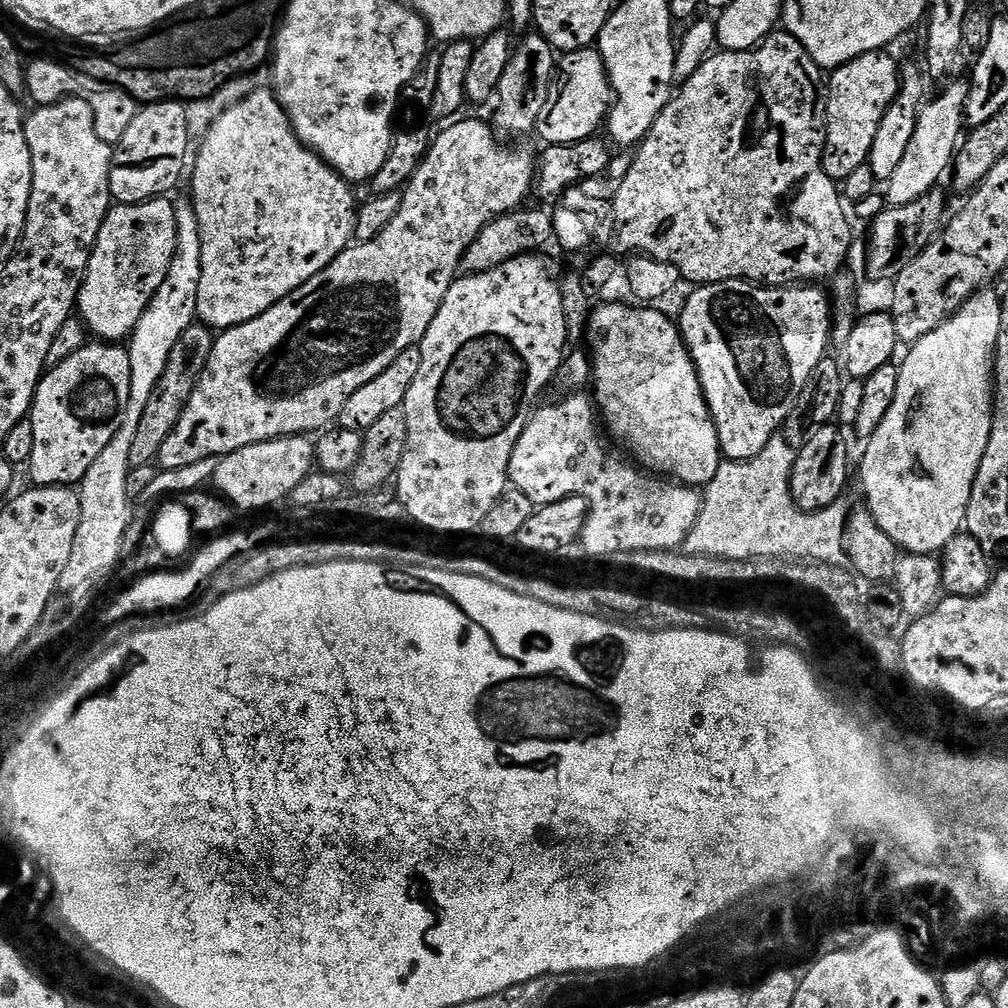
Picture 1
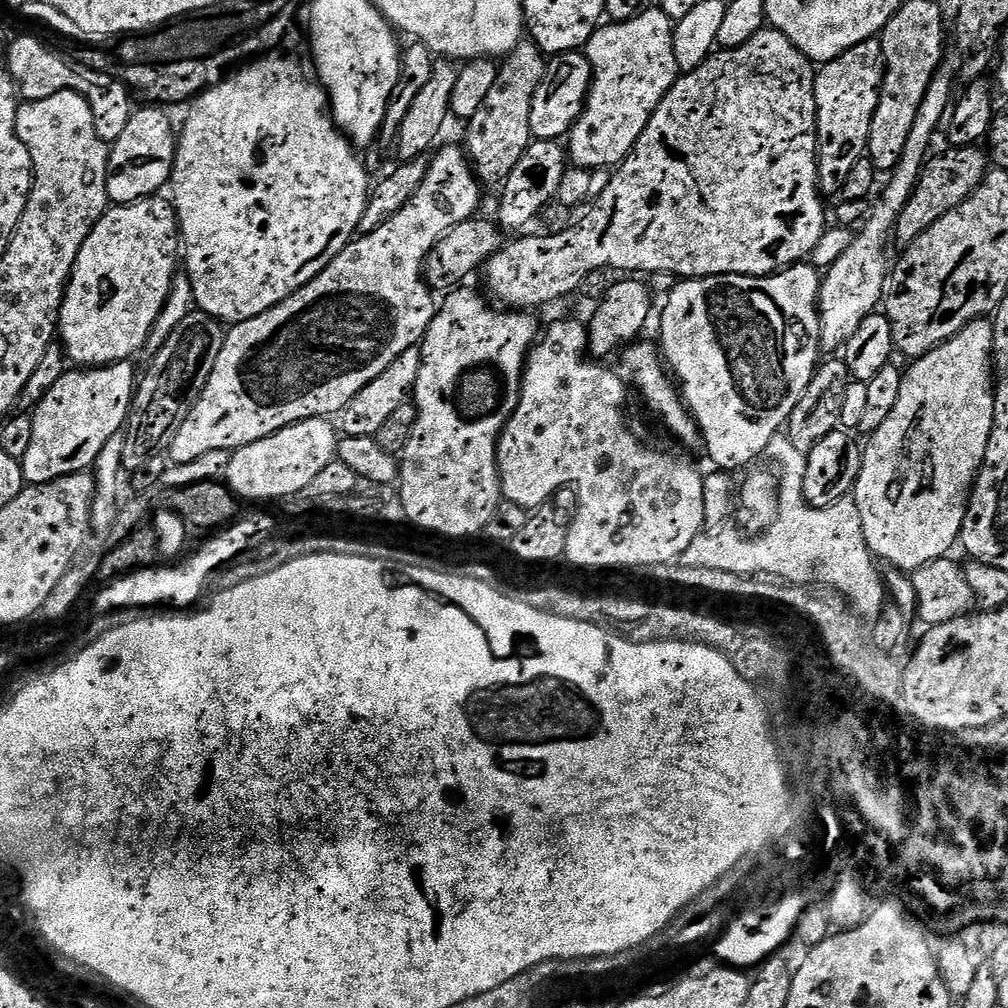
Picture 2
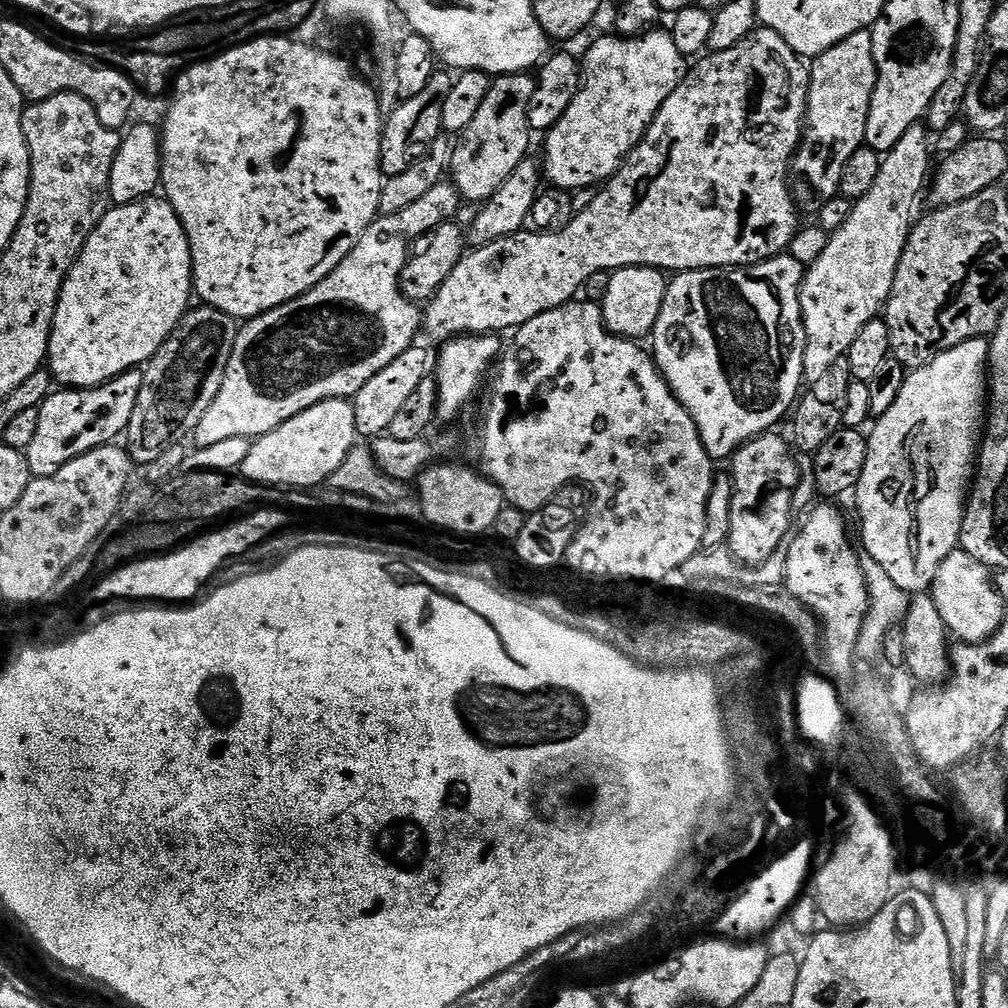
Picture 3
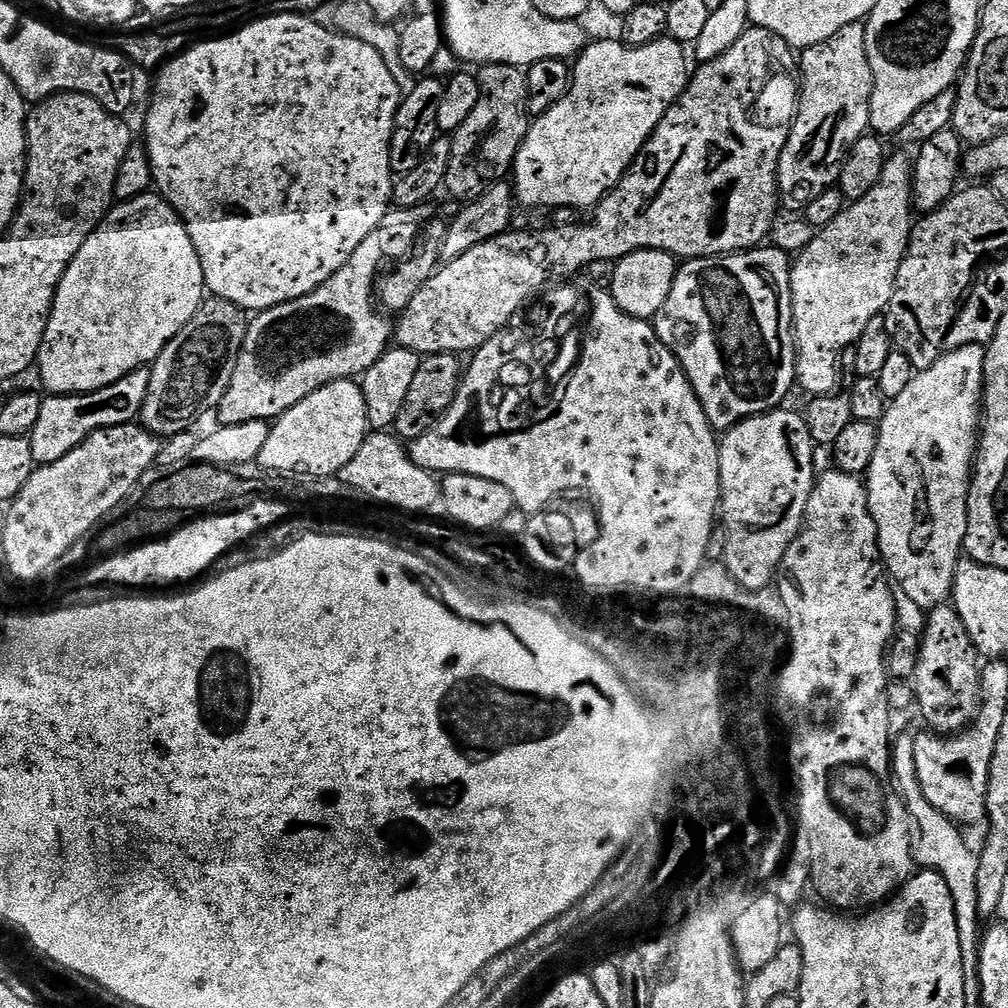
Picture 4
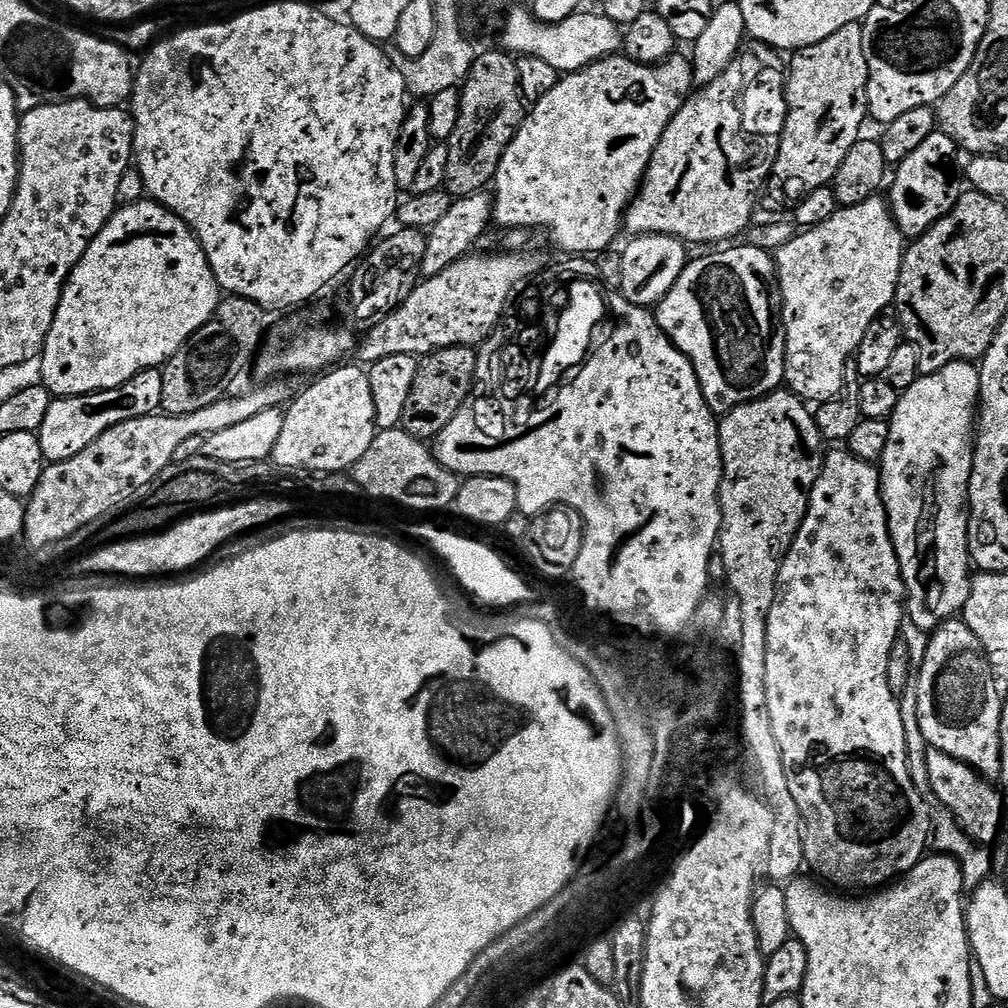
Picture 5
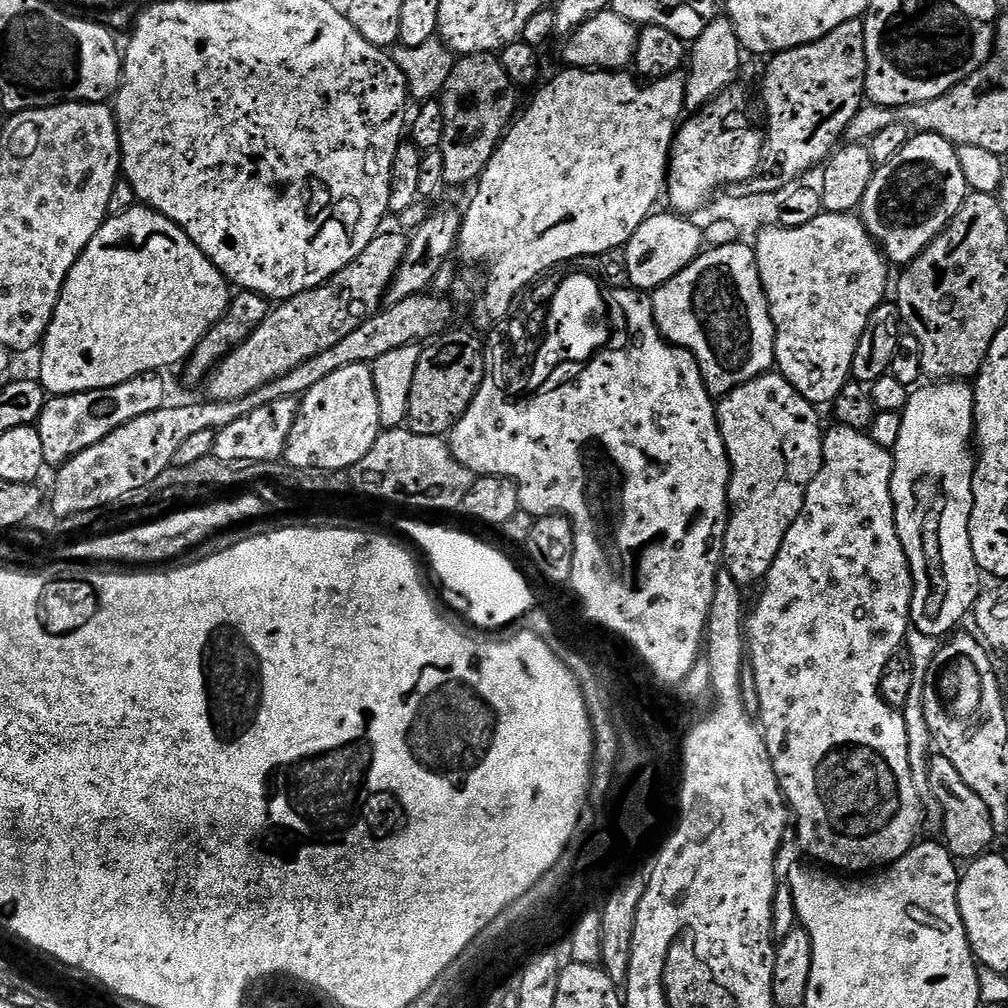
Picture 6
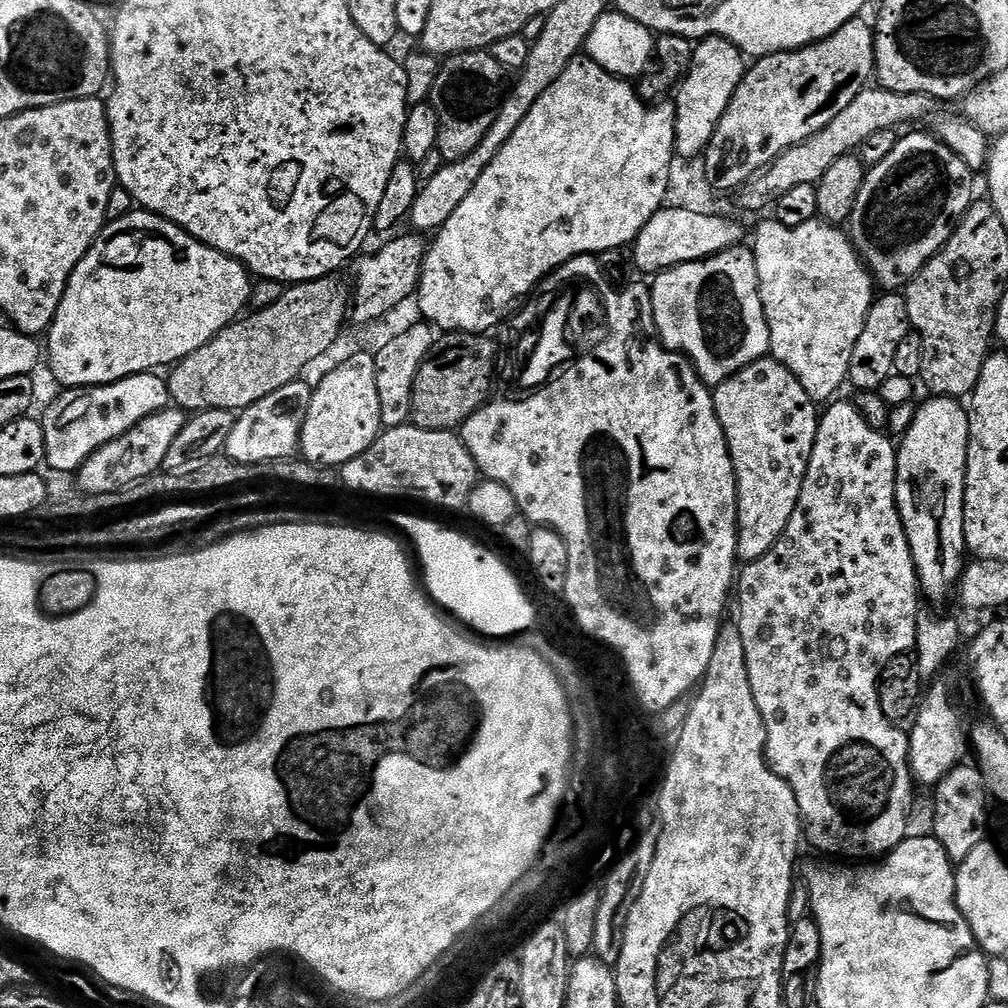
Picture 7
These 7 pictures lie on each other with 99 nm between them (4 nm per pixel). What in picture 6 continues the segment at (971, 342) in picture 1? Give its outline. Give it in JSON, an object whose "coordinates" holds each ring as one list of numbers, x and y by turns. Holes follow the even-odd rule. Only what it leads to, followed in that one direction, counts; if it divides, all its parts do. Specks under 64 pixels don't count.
{"coordinates":[[928,382,909,395,900,412,902,428,892,454,892,501,896,507,896,529,912,575,911,627,935,638,955,633,964,615,975,609,982,591,982,573,970,546,972,483,976,472,974,421,976,393,968,382]]}

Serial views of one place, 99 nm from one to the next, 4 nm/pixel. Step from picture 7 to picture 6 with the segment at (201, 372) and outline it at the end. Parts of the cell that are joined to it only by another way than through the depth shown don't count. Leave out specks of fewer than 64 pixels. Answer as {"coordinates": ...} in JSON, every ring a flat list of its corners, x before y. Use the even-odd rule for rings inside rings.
{"coordinates":[[400,230,393,231,377,234,350,266,338,270,325,284,277,303,262,324,213,369,206,380,207,399,246,398,246,394,282,378,282,374,290,374,294,366,302,366,302,362,314,358,314,354,330,350,330,346,342,342,350,330,358,330,364,320,376,315,385,303,388,287,398,274,408,249,409,237]]}

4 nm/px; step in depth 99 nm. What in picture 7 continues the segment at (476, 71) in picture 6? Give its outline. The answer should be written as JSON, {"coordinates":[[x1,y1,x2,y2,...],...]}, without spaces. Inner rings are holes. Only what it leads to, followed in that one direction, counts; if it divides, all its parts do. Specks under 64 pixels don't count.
{"coordinates":[[488,50,457,52,437,67,430,103,440,123,436,150,442,152,442,158,447,163,453,164,466,158,482,142,482,138,486,138,490,126,494,126,506,95,504,76,506,69]]}

